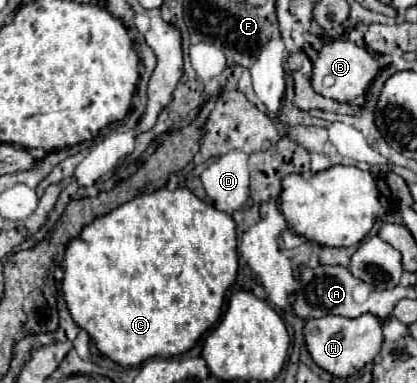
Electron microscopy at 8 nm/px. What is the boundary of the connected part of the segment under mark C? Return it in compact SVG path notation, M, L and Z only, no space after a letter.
M163 187L163 189L157 189L153 193L139 195L133 201L123 203L121 207L113 209L111 213L107 213L103 217L97 217L93 223L85 225L81 235L77 239L73 239L67 245L67 251L65 251L63 295L65 295L67 307L71 309L73 321L91 335L91 339L95 341L97 349L103 355L107 355L111 361L115 361L115 363L119 363L123 367L137 367L137 365L141 365L143 361L147 361L151 357L175 357L175 355L187 353L201 339L201 335L205 335L217 323L217 319L221 317L223 299L225 299L227 289L231 289L231 285L237 281L237 269L239 269L239 259L237 259L237 225L235 225L233 217L213 209L211 205L205 205L187 187L183 187L183 189L179 187L175 191L169 191L169 189Z

